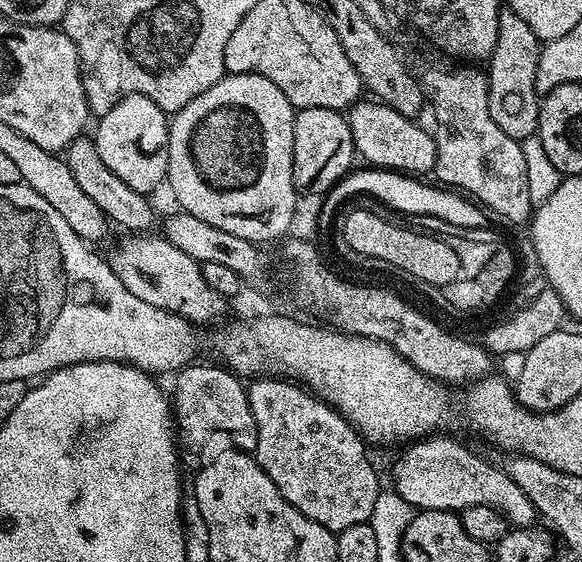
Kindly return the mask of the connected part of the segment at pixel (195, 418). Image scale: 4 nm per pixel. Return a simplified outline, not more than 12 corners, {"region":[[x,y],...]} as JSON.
{"region":[[217,364],[175,374],[180,443],[194,466],[255,452],[245,384]]}

